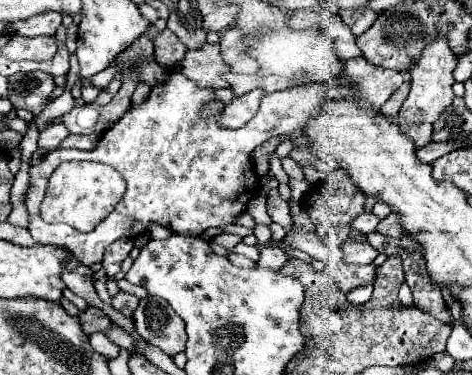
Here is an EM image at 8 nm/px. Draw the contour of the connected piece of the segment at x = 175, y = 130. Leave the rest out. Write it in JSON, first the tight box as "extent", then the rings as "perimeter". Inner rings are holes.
{"extent":[26,57,402,267],"perimeter":[[[354,57],[344,63],[338,85],[330,87],[310,83],[268,93],[262,99],[260,111],[254,119],[250,119],[250,123],[240,129],[226,129],[218,123],[220,111],[216,115],[202,117],[202,107],[218,101],[216,89],[198,87],[192,79],[186,79],[186,75],[174,69],[162,83],[172,85],[172,89],[160,89],[160,93],[156,93],[154,87],[140,105],[132,103],[130,109],[102,135],[96,149],[54,149],[40,165],[30,167],[30,193],[26,199],[30,215],[28,231],[38,245],[62,245],[70,249],[78,261],[90,267],[102,261],[106,245],[120,237],[138,237],[148,229],[150,223],[164,225],[172,233],[180,235],[200,235],[210,227],[234,223],[236,217],[246,209],[246,203],[256,195],[258,177],[250,163],[250,153],[254,147],[262,145],[272,135],[288,135],[294,129],[302,129],[310,117],[316,117],[322,111],[326,93],[336,101],[348,99],[348,81],[352,83],[354,97],[362,107],[366,103],[374,109],[380,109],[402,85],[402,75],[394,69],[370,65],[364,57]],[[82,159],[106,163],[118,169],[128,183],[122,201],[92,233],[72,233],[70,225],[50,225],[40,219],[40,203],[52,171],[64,161]]]}

